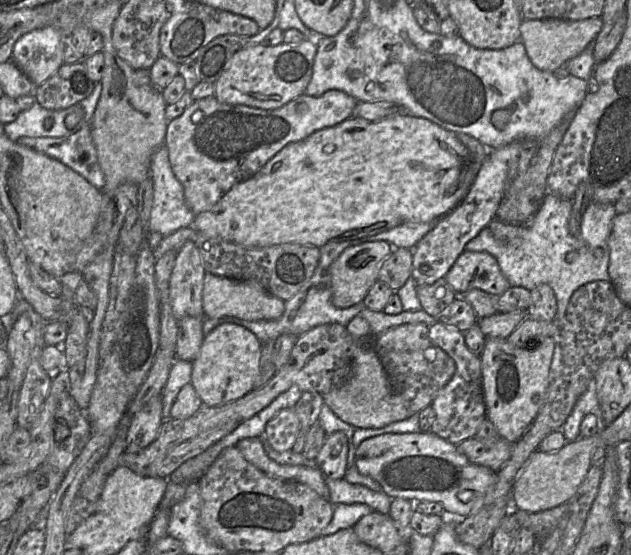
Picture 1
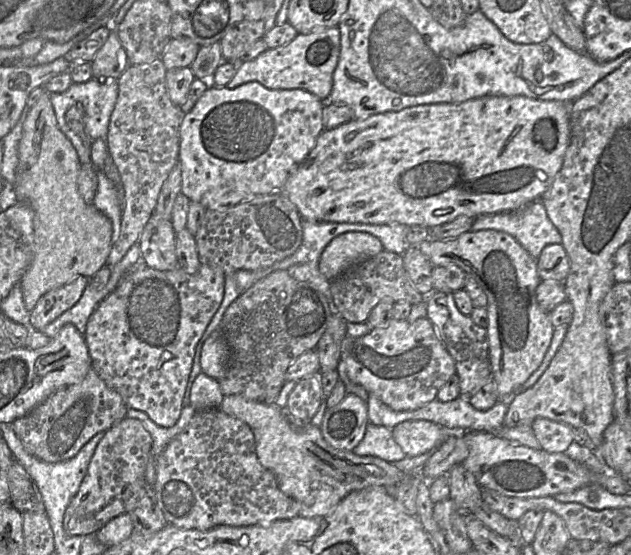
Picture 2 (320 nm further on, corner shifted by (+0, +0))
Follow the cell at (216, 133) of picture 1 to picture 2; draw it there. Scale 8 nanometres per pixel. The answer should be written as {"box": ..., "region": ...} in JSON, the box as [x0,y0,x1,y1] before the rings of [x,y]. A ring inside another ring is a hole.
{"box":[178,81,325,209],"region":[[[256,81],[230,89],[207,88],[180,125],[178,160],[181,192],[206,209],[226,209],[259,195],[282,191],[293,170],[307,157],[324,130],[325,102],[303,89],[272,90]]]}

